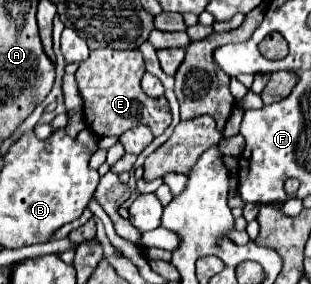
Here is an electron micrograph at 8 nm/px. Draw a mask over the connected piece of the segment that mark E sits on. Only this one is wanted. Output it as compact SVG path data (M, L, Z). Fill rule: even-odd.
M99 48L91 50L89 58L83 60L75 72L81 96L83 96L83 118L87 128L103 138L103 136L121 136L123 132L143 124L149 126L153 136L163 134L163 130L171 122L169 102L167 98L151 98L147 96L139 82L145 72L143 56L139 50L111 50Z

